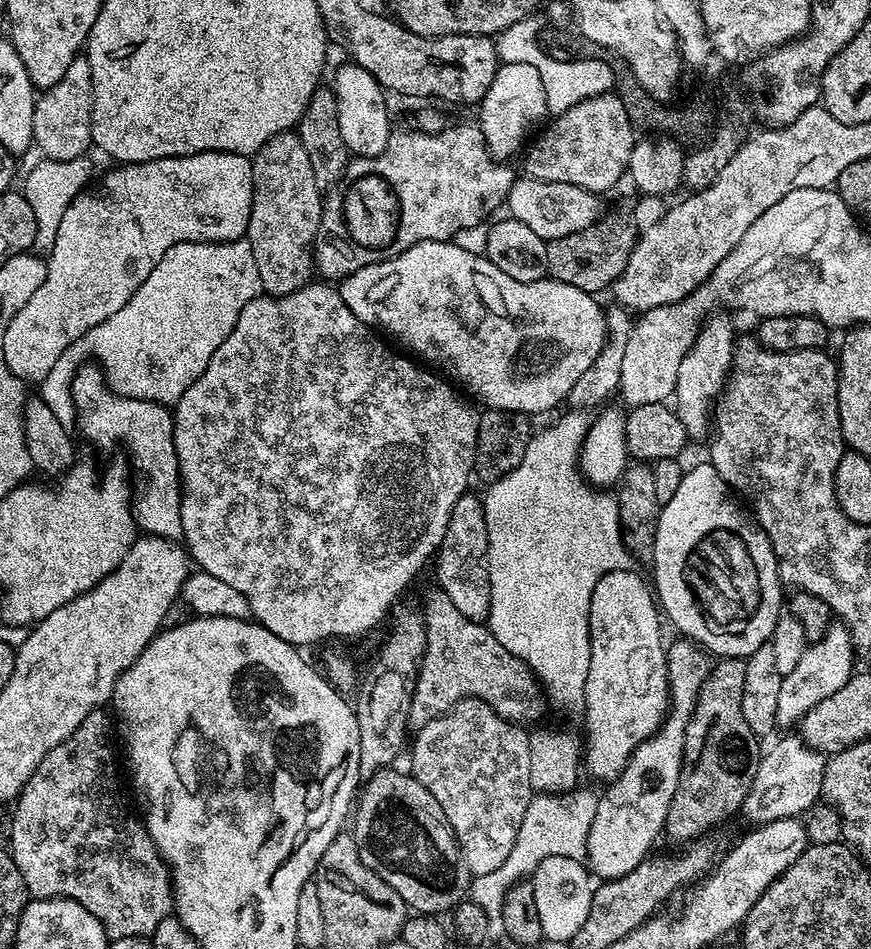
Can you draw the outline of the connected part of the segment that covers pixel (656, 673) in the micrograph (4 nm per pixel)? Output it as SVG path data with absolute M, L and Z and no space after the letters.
M632 570L608 572L600 579L592 592L590 614L588 615L588 637L592 643L592 649L590 650L590 674L586 674L586 690L584 691L584 707L582 709L584 728L588 731L588 740L586 736L582 744L582 764L586 769L587 775L589 772L594 779L604 780L603 782L611 782L620 775L621 770L628 764L628 759L634 754L634 750L639 744L646 742L660 729L661 724L664 723L665 716L668 715L668 654L666 651L666 640L660 637L662 612L658 607L657 601L654 599L654 592L650 587L649 581L645 580L640 576L635 576Z

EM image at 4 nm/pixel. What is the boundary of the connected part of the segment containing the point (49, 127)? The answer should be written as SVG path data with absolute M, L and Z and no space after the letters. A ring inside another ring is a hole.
M81 54L66 74L54 86L41 91L36 97L34 106L34 134L35 147L40 147L40 156L49 160L78 159L85 155L87 148L93 147L92 142L92 75L87 55Z

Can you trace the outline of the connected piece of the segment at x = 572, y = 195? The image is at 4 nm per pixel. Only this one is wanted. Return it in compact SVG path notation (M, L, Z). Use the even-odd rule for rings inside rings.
M520 178L512 185L506 208L507 211L512 211L509 212L511 219L530 226L530 230L534 230L534 234L538 234L547 242L569 236L578 230L586 230L586 226L601 219L600 200L601 197L597 193L587 192L578 186Z

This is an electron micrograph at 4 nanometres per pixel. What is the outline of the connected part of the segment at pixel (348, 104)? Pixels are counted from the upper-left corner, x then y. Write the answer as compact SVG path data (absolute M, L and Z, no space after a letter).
M347 62L336 72L330 87L338 102L338 126L342 129L342 142L346 142L353 157L377 156L386 150L394 125L388 117L388 100L385 88L355 62Z

